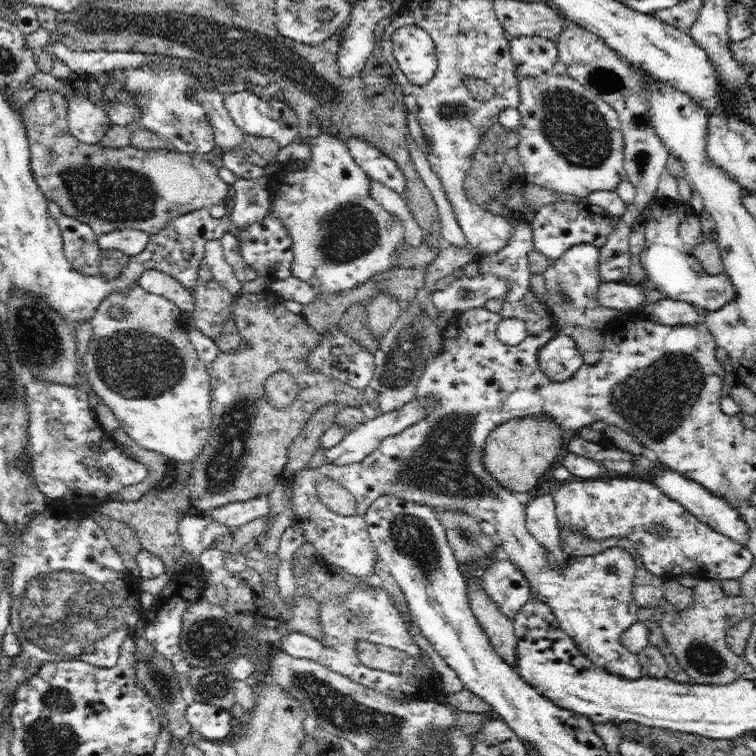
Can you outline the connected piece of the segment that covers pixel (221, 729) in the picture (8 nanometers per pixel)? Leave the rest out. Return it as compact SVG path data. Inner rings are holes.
M191 700L186 719L191 724L192 732L199 732L203 738L216 742L222 742L229 735L231 725L235 722L230 711Z

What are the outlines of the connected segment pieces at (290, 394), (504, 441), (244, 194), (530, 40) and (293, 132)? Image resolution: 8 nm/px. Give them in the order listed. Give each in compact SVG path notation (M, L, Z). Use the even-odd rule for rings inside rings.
M276 371L264 381L263 387L268 404L278 410L299 402L301 392L294 375Z
M545 414L506 421L487 436L482 464L502 486L525 497L537 489L538 480L550 467L556 465L560 456L566 452L562 449L562 431L563 429Z
M270 177L238 178L234 186L232 223L237 230L246 230L250 224L264 220L271 208Z
M540 35L512 38L509 41L509 49L515 75L520 79L552 71L559 60L556 44L556 41Z
M256 88L246 89L231 95L225 95L223 105L235 125L244 133L270 137L280 145L280 148L296 141L296 136L298 136L298 117L289 105L282 100L278 100L278 97L264 99Z

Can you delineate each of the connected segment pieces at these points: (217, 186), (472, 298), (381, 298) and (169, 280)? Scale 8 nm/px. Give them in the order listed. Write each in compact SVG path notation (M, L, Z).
M38 91L35 97L21 107L21 121L26 129L30 147L30 168L42 195L70 216L88 224L100 238L116 230L137 229L149 236L158 234L170 220L188 212L210 209L222 205L228 199L230 186L218 175L218 167L202 159L201 155L175 152L164 146L160 149L142 150L132 146L108 148L101 143L86 144L70 133L67 120L68 103L65 96L54 91Z
M494 275L453 278L443 290L435 290L429 297L432 310L437 312L463 312L468 309L484 308L490 298L503 299L508 292L507 280Z
M378 292L364 307L368 313L368 331L376 333L376 337L381 340L400 316L402 302Z
M159 272L145 273L138 278L137 283L152 294L165 296L178 305L178 308L185 314L194 310L193 292L170 275Z

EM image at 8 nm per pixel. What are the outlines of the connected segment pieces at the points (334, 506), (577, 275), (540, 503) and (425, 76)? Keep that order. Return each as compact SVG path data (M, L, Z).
M324 478L318 480L316 493L323 506L339 515L355 515L356 499L339 482Z
M591 244L572 246L560 258L553 260L551 266L544 272L548 299L545 302L548 313L552 315L554 326L558 332L572 332L573 329L600 329L605 330L610 321L617 314L617 310L602 305L596 290L602 282L597 264L599 250Z
M540 494L527 503L525 515L526 529L542 547L548 549L548 557L552 565L563 569L569 555L561 549L559 541L561 526L556 516L553 495Z
M406 25L392 34L392 52L408 80L424 86L436 74L436 43L418 25Z

